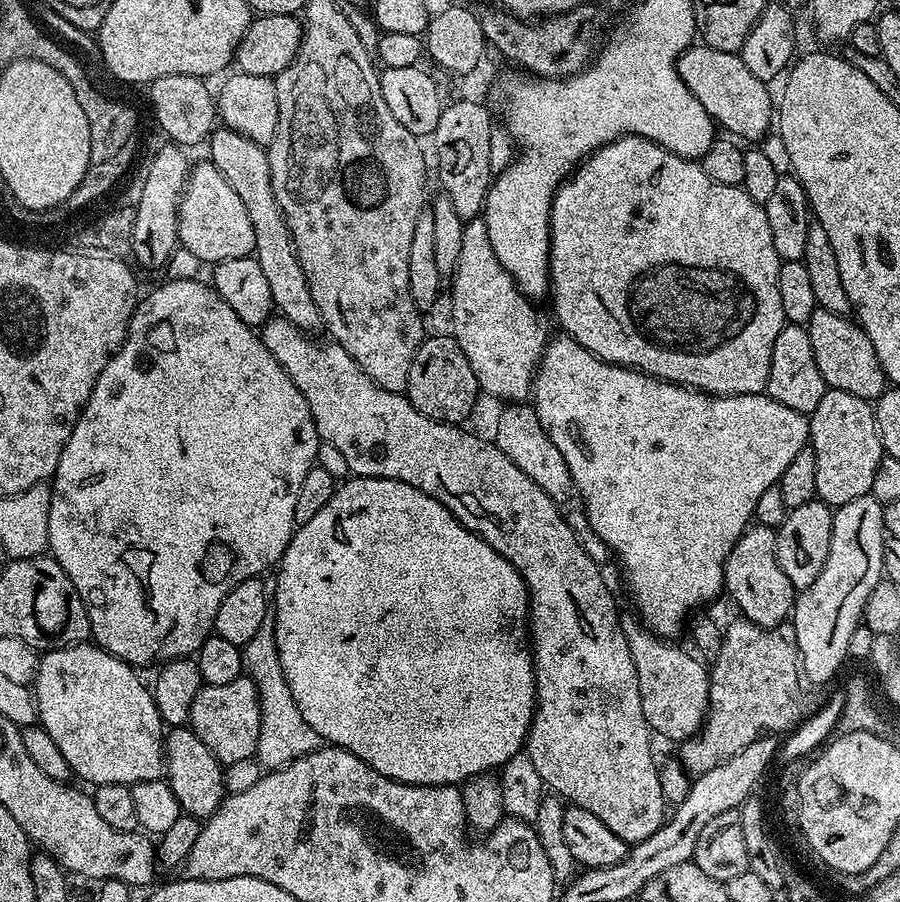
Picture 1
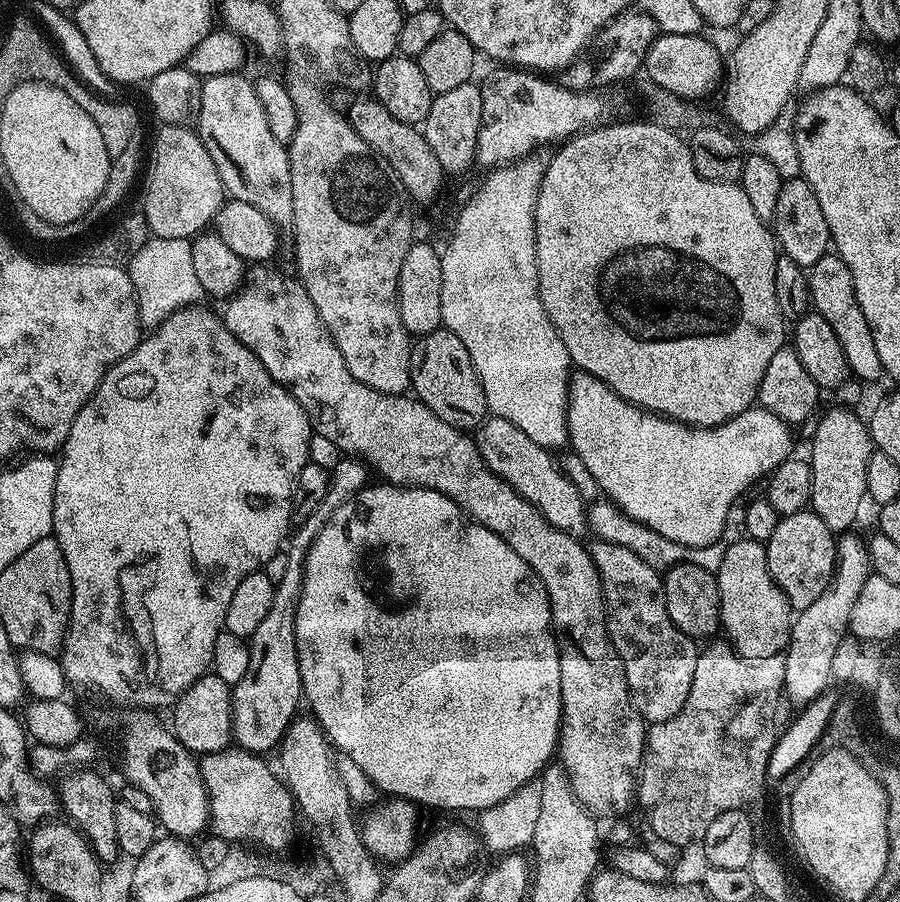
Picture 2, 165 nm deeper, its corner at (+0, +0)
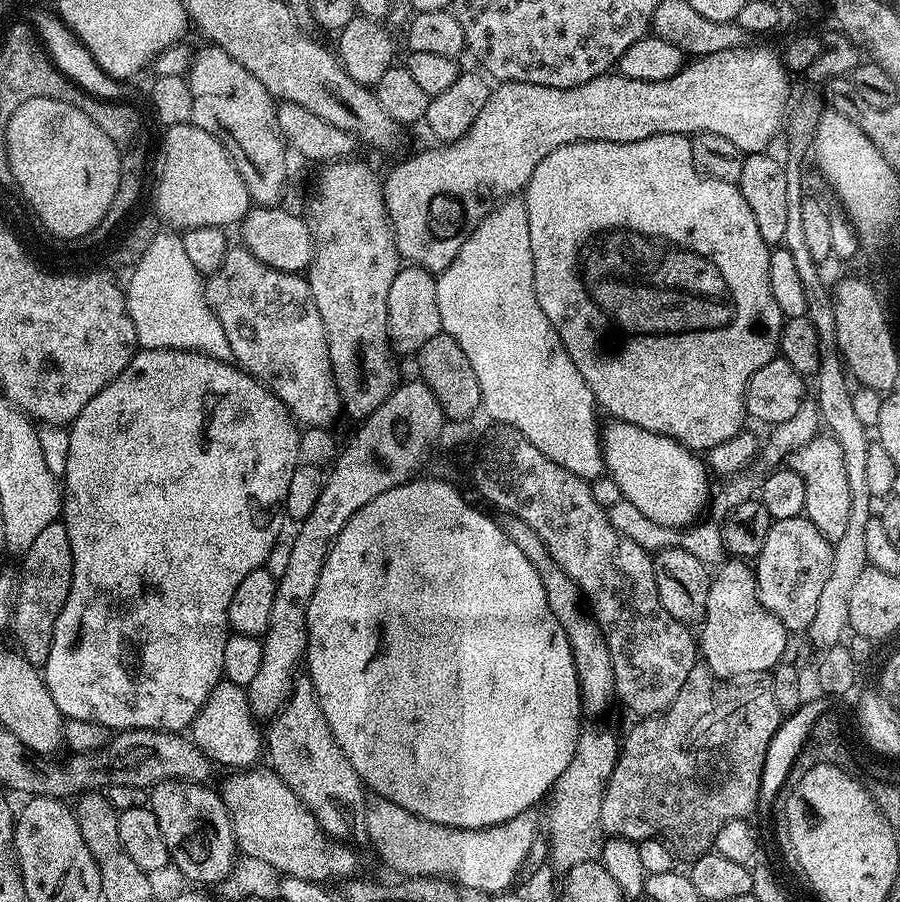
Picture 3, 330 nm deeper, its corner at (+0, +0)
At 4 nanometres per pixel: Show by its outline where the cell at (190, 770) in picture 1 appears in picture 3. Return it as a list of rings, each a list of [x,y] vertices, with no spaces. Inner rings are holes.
[[[256,766],[251,770],[233,771],[229,776],[232,777],[225,782],[224,788],[222,787],[222,795],[224,805],[227,806],[230,814],[236,847],[243,855],[266,862],[279,874],[302,878],[315,884],[324,884],[329,882],[328,880],[344,882],[357,875],[356,852],[352,849],[355,847],[349,846],[341,839],[332,839],[325,833],[322,826],[315,820],[314,814],[296,796],[294,790],[273,771],[263,772],[260,766]]]

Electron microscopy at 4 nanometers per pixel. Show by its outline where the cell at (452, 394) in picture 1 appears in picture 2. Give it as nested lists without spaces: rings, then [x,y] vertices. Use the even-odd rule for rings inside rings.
[[[443,326],[419,337],[413,343],[410,354],[410,388],[415,399],[421,400],[429,410],[438,414],[442,422],[455,428],[475,430],[489,415],[486,394],[470,362],[470,354],[466,354],[466,346],[462,346],[458,334]]]

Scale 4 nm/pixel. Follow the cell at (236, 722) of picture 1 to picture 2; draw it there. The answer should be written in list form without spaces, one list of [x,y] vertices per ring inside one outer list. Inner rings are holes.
[[[341,458],[338,466],[330,470],[328,477],[328,493],[326,498],[322,498],[322,506],[310,514],[299,525],[300,528],[291,533],[290,539],[286,544],[286,553],[289,556],[286,574],[282,580],[276,584],[274,602],[270,602],[270,611],[266,613],[265,620],[258,625],[258,630],[250,637],[250,667],[242,677],[242,682],[238,682],[232,688],[232,739],[239,747],[248,752],[257,754],[268,754],[272,747],[274,749],[281,743],[284,733],[291,726],[292,721],[298,716],[296,707],[302,704],[302,689],[300,686],[300,667],[298,666],[298,650],[296,649],[296,635],[294,634],[294,618],[296,617],[296,603],[300,597],[300,587],[304,577],[304,559],[308,553],[308,547],[314,542],[314,538],[322,530],[322,526],[342,506],[347,500],[353,499],[369,483],[370,472],[361,461],[355,458]]]

